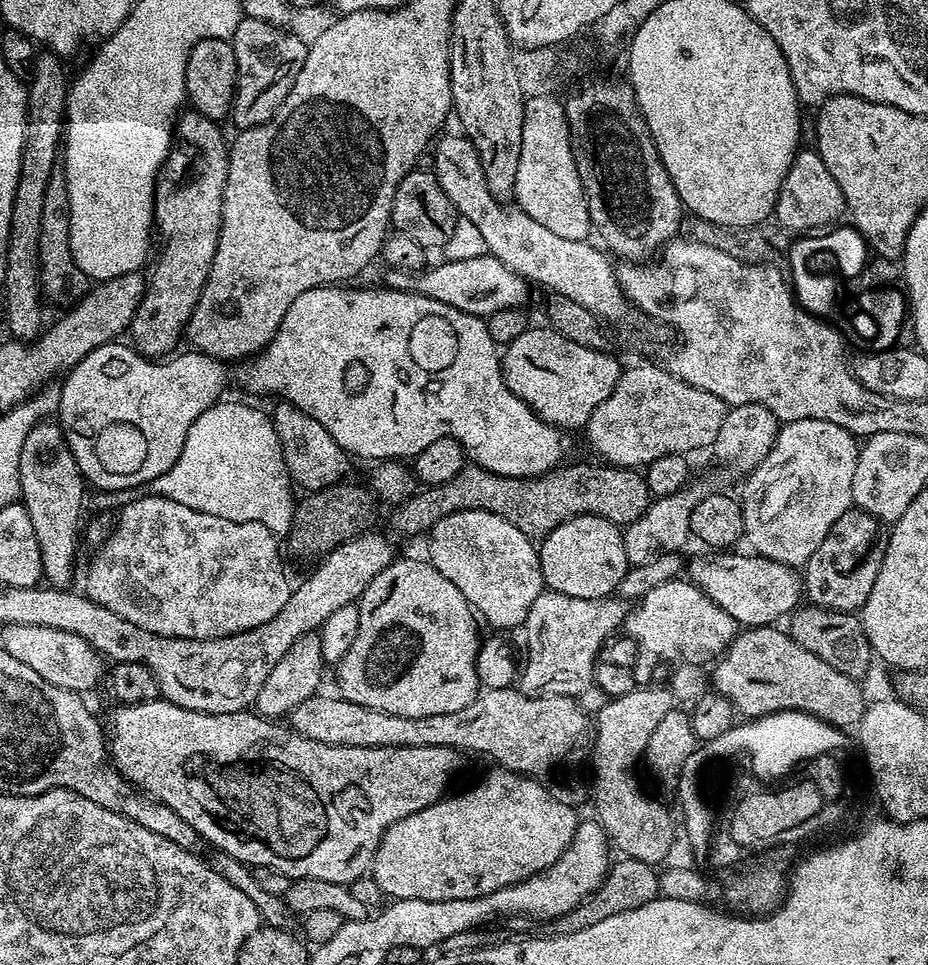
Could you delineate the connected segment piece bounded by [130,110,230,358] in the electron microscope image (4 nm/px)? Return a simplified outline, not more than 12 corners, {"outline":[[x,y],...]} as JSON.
{"outline":[[188,110],[156,184],[131,343],[177,351],[220,237],[229,141]]}

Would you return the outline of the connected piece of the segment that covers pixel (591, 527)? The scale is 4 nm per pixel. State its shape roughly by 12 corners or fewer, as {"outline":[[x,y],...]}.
{"outline":[[575,516],[539,541],[545,589],[611,597],[630,567],[621,525]]}

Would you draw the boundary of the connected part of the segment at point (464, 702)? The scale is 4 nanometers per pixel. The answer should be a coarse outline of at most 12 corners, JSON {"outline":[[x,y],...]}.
{"outline":[[427,559],[360,595],[344,699],[426,718],[482,687],[477,613]]}

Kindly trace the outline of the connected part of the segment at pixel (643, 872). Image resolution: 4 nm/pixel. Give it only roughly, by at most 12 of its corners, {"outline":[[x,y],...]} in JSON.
{"outline":[[621,857],[578,907],[541,925],[578,933],[659,895],[653,865]]}

